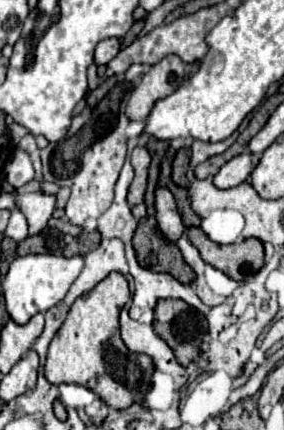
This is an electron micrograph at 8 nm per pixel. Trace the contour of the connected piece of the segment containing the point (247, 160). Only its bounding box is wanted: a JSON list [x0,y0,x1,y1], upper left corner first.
[213,151,259,189]

